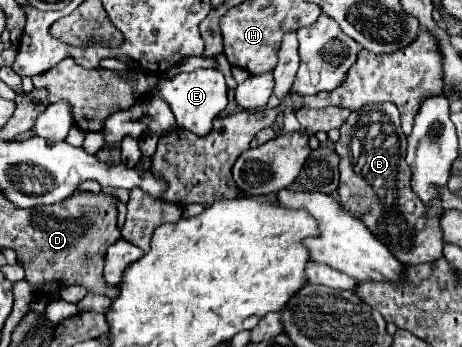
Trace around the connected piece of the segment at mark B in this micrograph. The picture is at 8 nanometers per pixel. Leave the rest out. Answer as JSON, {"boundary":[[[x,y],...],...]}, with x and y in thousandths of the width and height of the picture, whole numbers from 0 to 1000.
{"boundary":[[[846,294],[794,300],[794,311],[760,323],[734,375],[738,398],[725,415],[738,450],[729,565],[742,599],[781,634],[864,755],[916,761],[946,749],[959,732],[955,657],[946,646],[946,617],[955,622],[959,599],[950,576],[916,588],[890,542],[890,490],[877,467],[881,392],[872,392],[859,305]]]}

